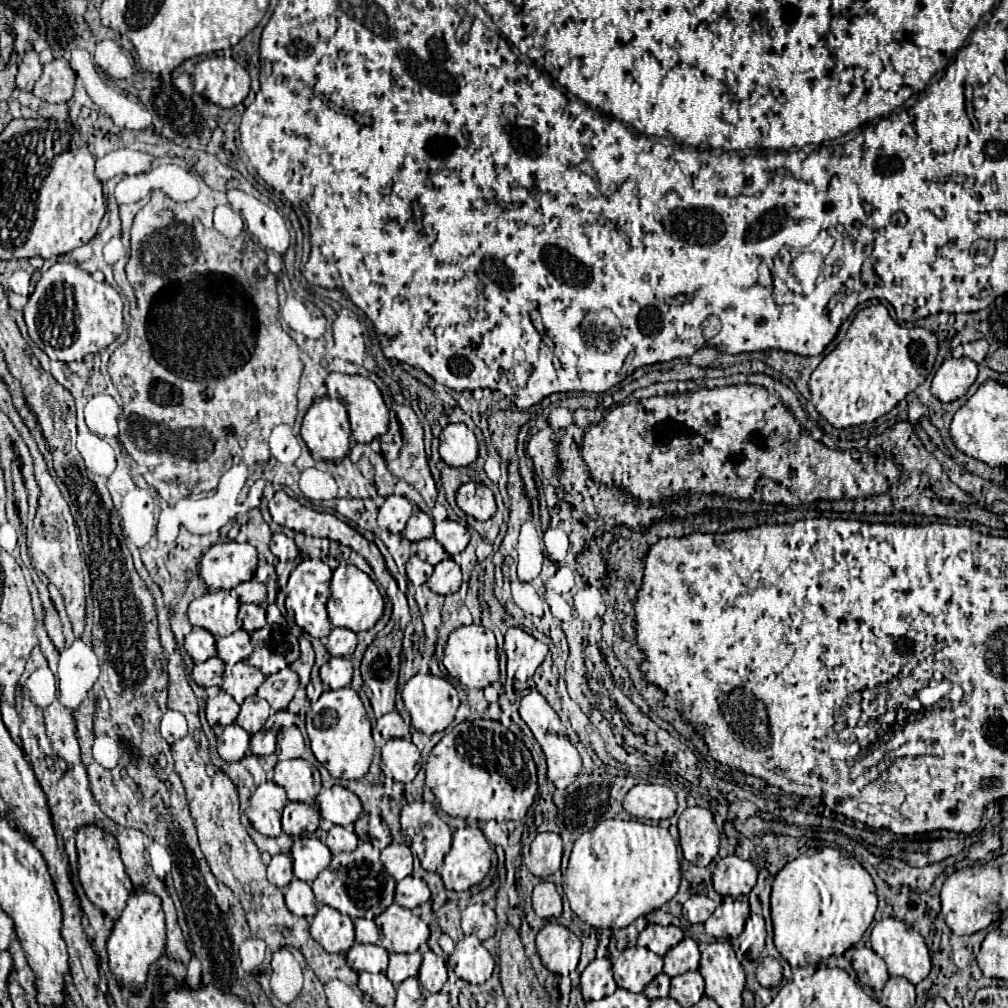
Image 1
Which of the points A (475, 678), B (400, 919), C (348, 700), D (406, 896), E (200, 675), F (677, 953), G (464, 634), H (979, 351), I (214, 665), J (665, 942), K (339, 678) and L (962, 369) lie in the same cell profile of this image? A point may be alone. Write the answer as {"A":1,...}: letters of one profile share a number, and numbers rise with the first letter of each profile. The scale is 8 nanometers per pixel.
{"A":1,"B":2,"C":3,"D":4,"E":5,"F":6,"G":1,"H":7,"I":5,"J":8,"K":9,"L":10}

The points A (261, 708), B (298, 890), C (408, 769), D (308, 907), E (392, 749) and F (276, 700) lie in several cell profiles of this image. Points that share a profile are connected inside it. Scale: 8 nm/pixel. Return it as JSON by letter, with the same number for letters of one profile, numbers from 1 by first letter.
{"A":1,"B":2,"C":3,"D":2,"E":3,"F":4}

